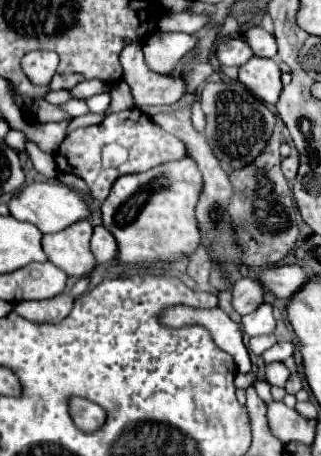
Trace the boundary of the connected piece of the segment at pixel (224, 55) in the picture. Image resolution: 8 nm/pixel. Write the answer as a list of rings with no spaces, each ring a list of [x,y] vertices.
[[[228,37],[226,41],[220,43],[220,47],[216,49],[216,59],[220,61],[220,65],[244,65],[250,57],[252,57],[252,49],[248,47],[248,43],[240,37]]]

